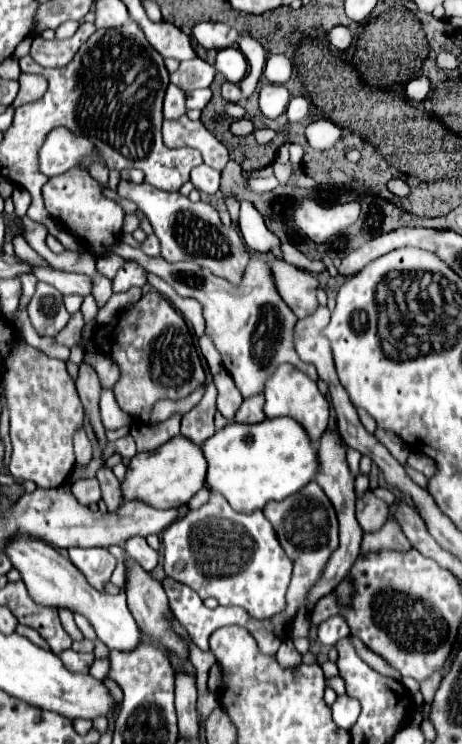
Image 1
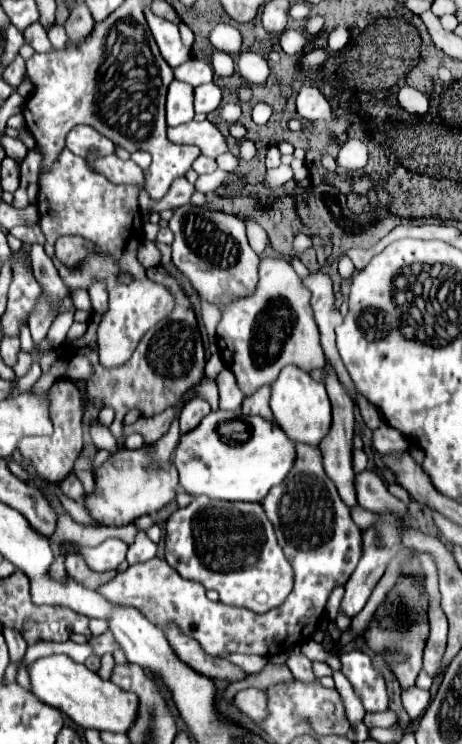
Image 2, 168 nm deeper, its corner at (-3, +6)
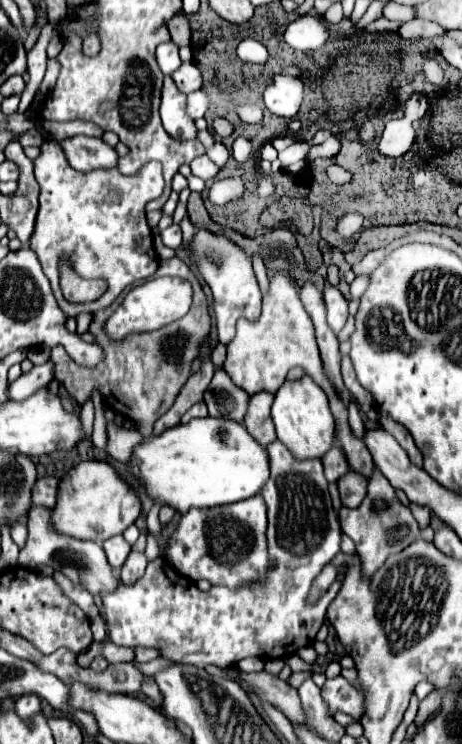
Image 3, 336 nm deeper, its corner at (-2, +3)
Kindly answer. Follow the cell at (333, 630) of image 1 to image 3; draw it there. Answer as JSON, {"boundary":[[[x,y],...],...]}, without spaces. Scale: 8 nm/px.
{"boundary":[[[377,468],[367,482],[367,496],[361,502],[361,506],[353,508],[353,510],[341,508],[339,510],[339,522],[341,522],[341,530],[357,546],[357,554],[361,556],[365,576],[375,574],[375,570],[381,568],[383,560],[389,554],[401,552],[403,548],[407,548],[411,542],[415,542],[421,536],[419,524],[413,518],[411,510],[399,502],[399,498],[395,496],[395,488],[389,484],[389,480]]]}

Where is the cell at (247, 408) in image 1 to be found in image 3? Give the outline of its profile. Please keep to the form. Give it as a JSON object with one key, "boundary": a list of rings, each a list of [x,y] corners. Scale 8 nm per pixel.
{"boundary":[[[259,392],[259,394],[251,396],[249,410],[247,410],[247,416],[245,416],[247,432],[261,446],[267,446],[269,442],[275,440],[275,426],[273,426],[273,420],[271,420],[271,404],[273,404],[273,394]]]}

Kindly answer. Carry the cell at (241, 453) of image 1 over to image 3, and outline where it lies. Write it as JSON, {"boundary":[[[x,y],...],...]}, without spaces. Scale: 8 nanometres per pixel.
{"boundary":[[[211,416],[193,418],[189,424],[143,440],[135,446],[127,466],[153,502],[171,506],[179,514],[189,508],[213,508],[255,496],[269,476],[267,452],[251,440],[243,424]]]}

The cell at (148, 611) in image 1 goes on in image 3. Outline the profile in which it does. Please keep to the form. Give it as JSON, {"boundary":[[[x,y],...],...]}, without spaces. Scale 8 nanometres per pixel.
{"boundary":[[[241,672],[241,678],[255,688],[255,694],[263,702],[271,702],[271,704],[279,706],[279,710],[283,710],[283,714],[291,722],[307,724],[305,722],[305,714],[301,710],[301,704],[299,704],[297,690],[287,686],[283,680],[279,680],[279,676],[271,676],[267,672],[259,672],[259,674]]]}

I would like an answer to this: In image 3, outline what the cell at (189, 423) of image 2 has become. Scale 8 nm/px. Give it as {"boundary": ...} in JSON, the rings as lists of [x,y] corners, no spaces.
{"boundary":[[[203,402],[191,406],[191,408],[185,412],[185,416],[181,418],[181,424],[187,424],[191,418],[197,418],[197,416],[207,416],[207,406],[205,406]]]}

